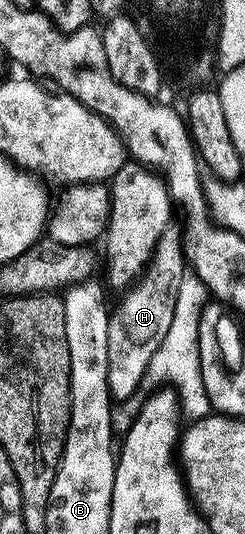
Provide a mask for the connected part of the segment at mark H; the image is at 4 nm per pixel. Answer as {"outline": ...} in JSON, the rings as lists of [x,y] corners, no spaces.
{"outline":[[[168,226],[160,234],[154,244],[154,251],[145,265],[144,271],[134,281],[132,287],[125,293],[126,296],[118,304],[118,309],[110,312],[110,325],[108,326],[108,386],[110,395],[115,401],[126,400],[138,388],[144,374],[147,375],[150,359],[153,358],[164,334],[168,334],[168,326],[172,326],[172,314],[176,314],[176,294],[182,281],[187,275],[188,261],[184,251],[184,232],[181,227]]]}

